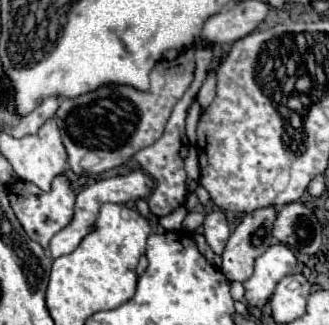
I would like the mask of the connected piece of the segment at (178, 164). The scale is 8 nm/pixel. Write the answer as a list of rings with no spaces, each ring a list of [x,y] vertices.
[[[206,45],[206,47],[196,47],[194,49],[194,57],[196,57],[196,71],[194,71],[194,81],[192,85],[188,87],[188,91],[184,93],[184,97],[174,105],[172,109],[172,115],[166,123],[166,129],[164,129],[164,135],[150,147],[144,147],[140,149],[134,159],[142,165],[142,169],[152,177],[156,179],[156,187],[152,189],[150,197],[148,197],[148,207],[152,211],[152,215],[156,217],[166,217],[170,215],[172,211],[176,211],[178,207],[182,207],[188,199],[188,187],[186,187],[186,171],[184,171],[184,159],[186,159],[186,153],[188,153],[188,139],[186,139],[186,129],[184,129],[184,123],[186,123],[186,115],[188,115],[188,109],[192,105],[192,101],[196,99],[198,95],[198,89],[206,77],[206,71],[208,67],[212,65],[212,57],[214,57],[214,47],[212,45]]]

